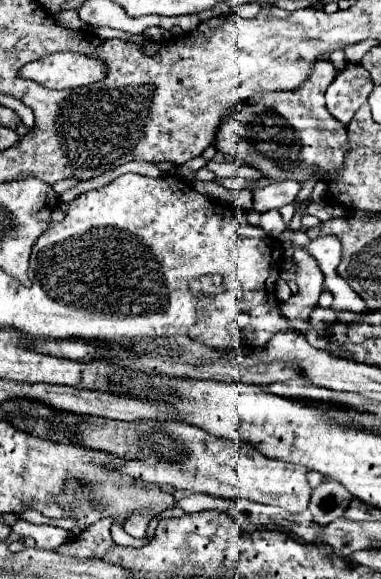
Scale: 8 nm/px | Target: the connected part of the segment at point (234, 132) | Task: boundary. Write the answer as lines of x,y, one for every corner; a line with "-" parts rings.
321,55
299,89
263,93
227,115
217,131
215,147
225,153
227,159
233,157
241,163
249,163
273,181
295,179
303,183
313,173
321,173
323,181
331,181
347,153
347,129
339,125
323,105
325,85
329,85
333,77
335,67
331,59

